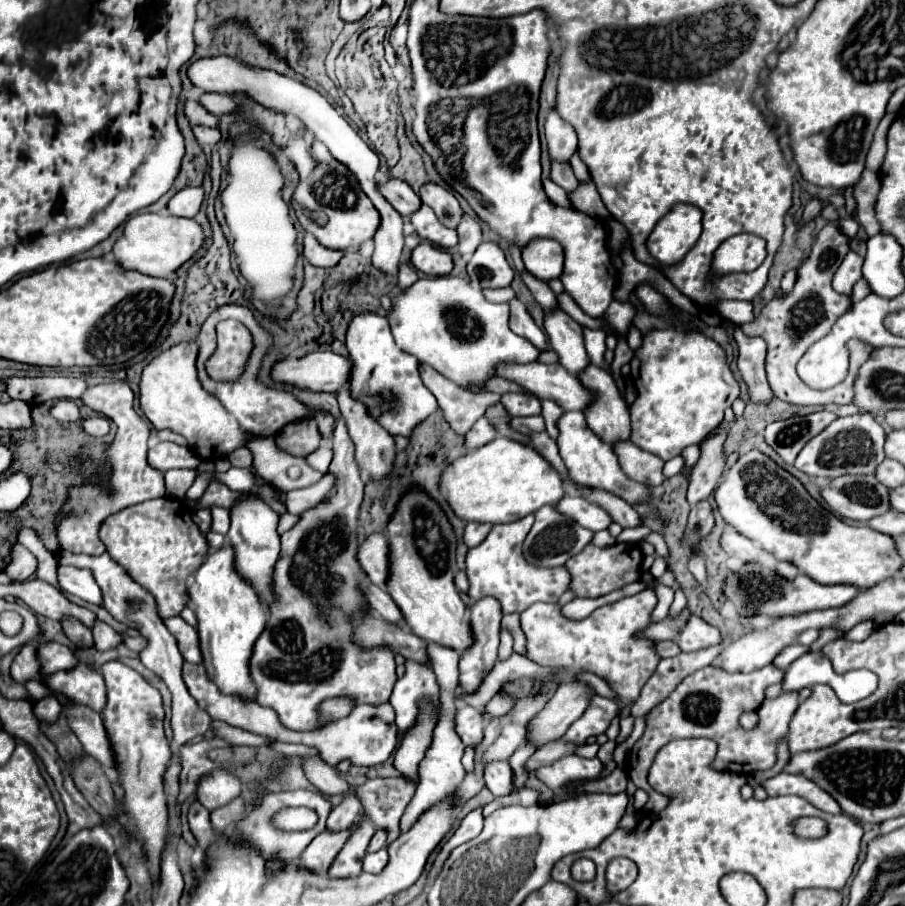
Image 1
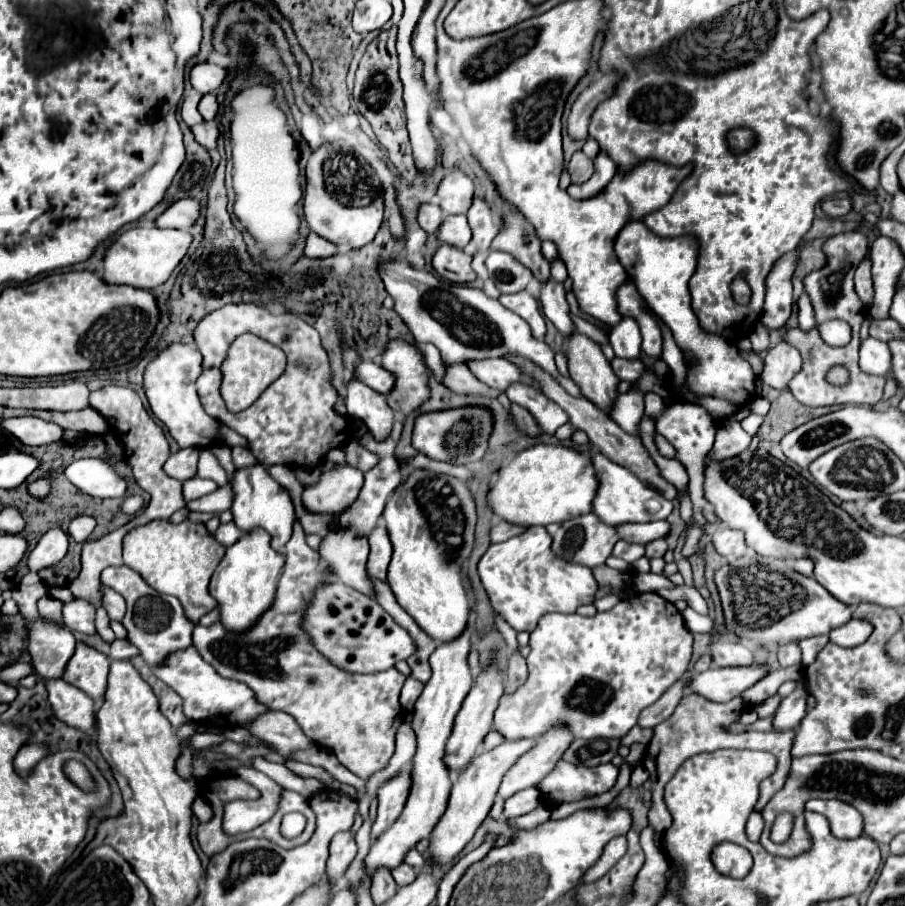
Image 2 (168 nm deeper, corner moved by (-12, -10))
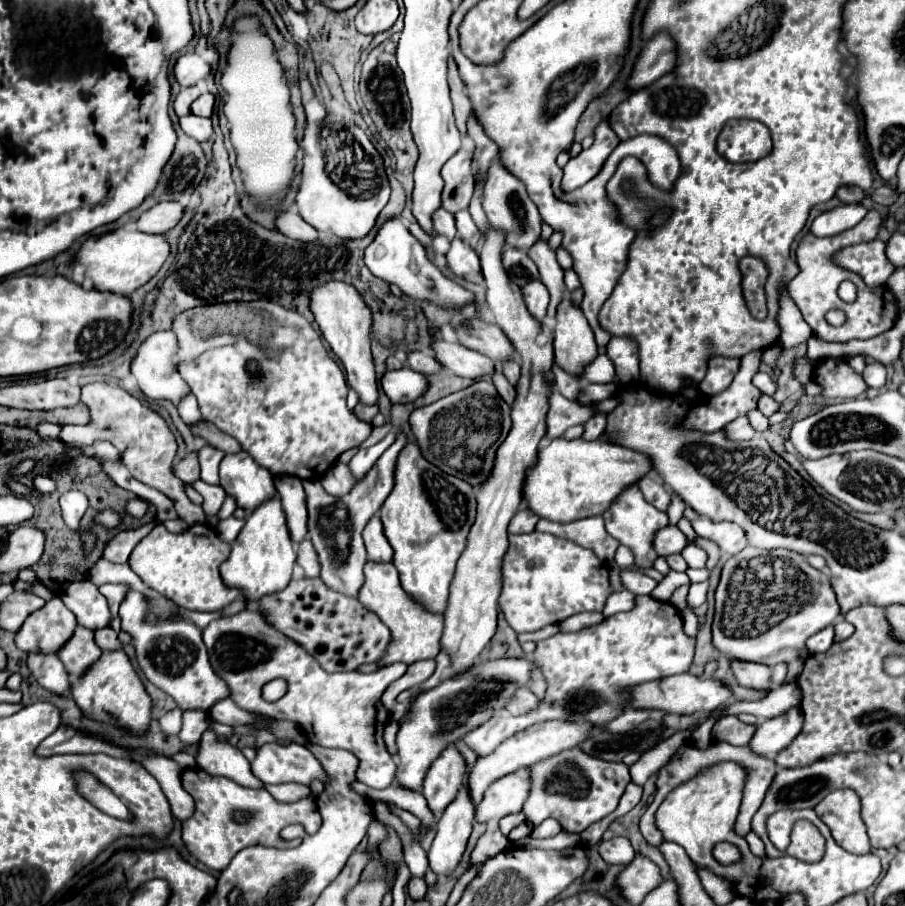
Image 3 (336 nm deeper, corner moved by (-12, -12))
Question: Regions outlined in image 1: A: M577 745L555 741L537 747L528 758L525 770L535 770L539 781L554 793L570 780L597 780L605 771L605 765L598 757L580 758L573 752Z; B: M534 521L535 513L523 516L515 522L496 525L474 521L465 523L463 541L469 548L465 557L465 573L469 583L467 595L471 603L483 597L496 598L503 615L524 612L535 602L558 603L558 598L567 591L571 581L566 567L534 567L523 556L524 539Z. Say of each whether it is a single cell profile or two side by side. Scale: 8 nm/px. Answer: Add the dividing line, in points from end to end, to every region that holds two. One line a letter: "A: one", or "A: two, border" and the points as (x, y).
A: two, border (573, 753), (566, 754), (551, 763), (543, 764), (535, 770)
B: two, border (492, 525), (485, 537), (469, 549)

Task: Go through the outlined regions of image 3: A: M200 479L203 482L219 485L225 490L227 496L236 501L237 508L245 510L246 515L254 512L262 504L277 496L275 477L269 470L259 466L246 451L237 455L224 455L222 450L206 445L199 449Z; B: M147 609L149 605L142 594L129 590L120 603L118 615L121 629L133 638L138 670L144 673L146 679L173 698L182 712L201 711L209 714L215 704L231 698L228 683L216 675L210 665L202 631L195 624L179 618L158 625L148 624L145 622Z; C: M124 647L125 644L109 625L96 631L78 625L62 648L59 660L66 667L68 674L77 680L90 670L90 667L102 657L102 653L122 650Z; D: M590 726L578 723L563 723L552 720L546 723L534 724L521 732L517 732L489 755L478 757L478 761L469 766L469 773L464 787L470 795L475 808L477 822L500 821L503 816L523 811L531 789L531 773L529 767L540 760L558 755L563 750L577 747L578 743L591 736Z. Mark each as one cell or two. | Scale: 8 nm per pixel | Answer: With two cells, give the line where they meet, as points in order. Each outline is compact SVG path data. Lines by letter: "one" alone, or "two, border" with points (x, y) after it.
A: two, border (224, 455), (218, 467), (219, 484)
B: one
C: two, border (94, 631), (93, 640), (104, 651)
D: two, border (528, 768), (519, 768), (496, 779), (485, 790), (476, 809)

